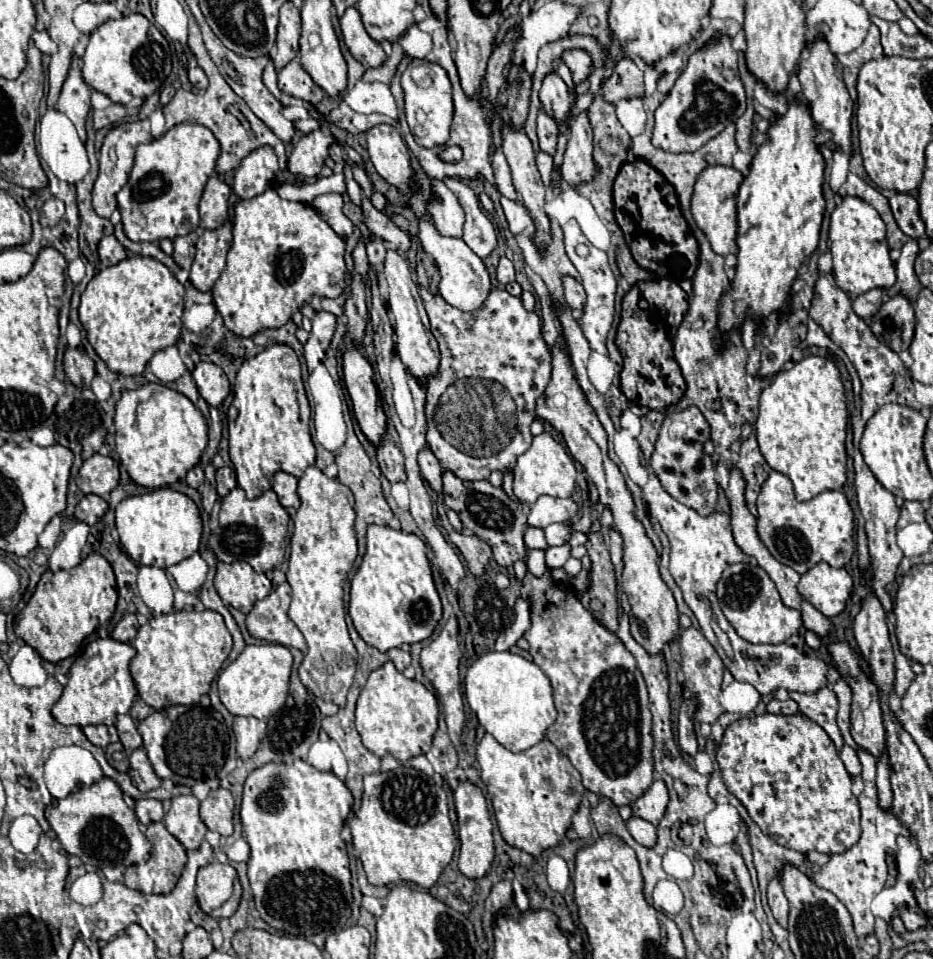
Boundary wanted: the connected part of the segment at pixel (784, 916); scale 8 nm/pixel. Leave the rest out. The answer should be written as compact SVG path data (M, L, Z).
M772 878L770 884L768 884L768 904L772 908L772 914L774 918L778 920L780 926L786 926L788 924L788 900L784 896L784 890L782 890L782 882L780 878Z

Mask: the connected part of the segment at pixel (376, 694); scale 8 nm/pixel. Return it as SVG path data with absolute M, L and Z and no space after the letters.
M390 662L368 676L368 682L362 688L356 704L356 730L362 736L362 744L374 756L394 756L404 764L410 758L426 754L430 750L436 728L438 700L424 684L398 674L398 670L390 666Z

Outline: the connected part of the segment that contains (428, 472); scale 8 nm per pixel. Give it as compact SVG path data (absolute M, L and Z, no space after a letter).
M428 446L418 452L418 464L420 464L422 476L428 480L432 490L442 492L442 466Z

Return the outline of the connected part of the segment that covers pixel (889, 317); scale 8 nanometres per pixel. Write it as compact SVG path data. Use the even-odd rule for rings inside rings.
M896 294L888 298L872 316L870 330L890 350L902 352L910 348L910 342L914 338L914 326L916 318L910 300L904 294Z

